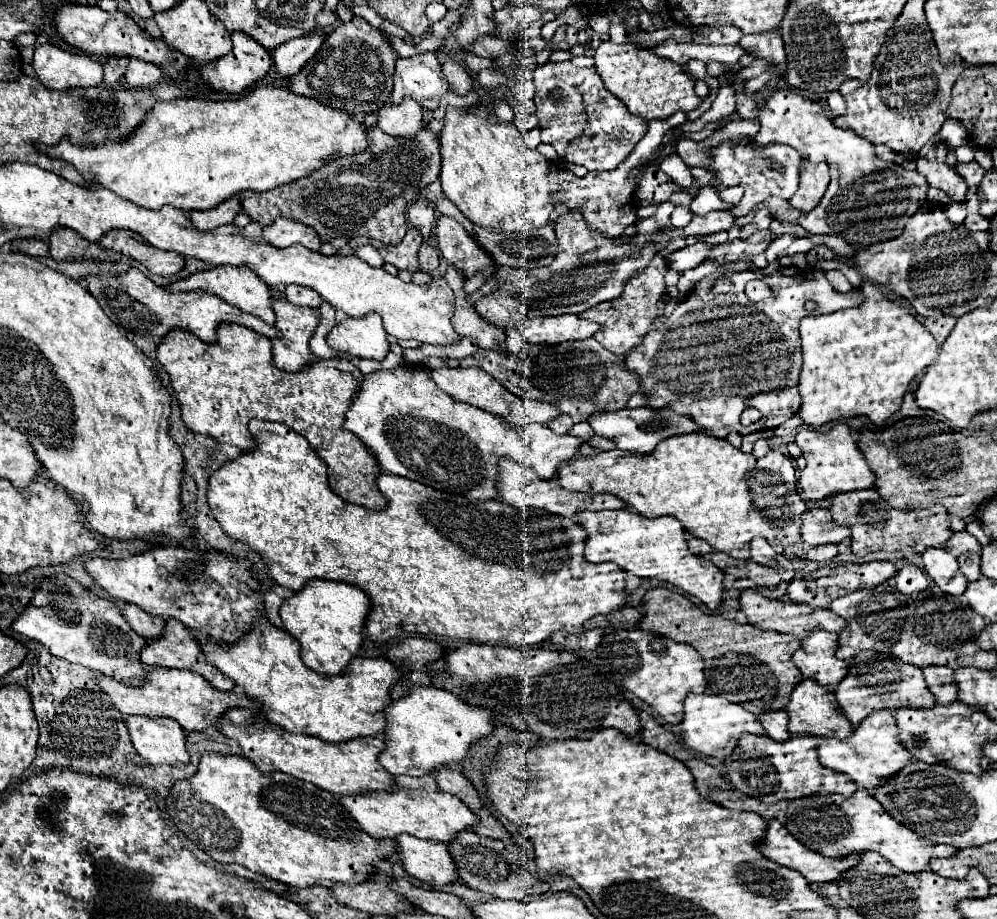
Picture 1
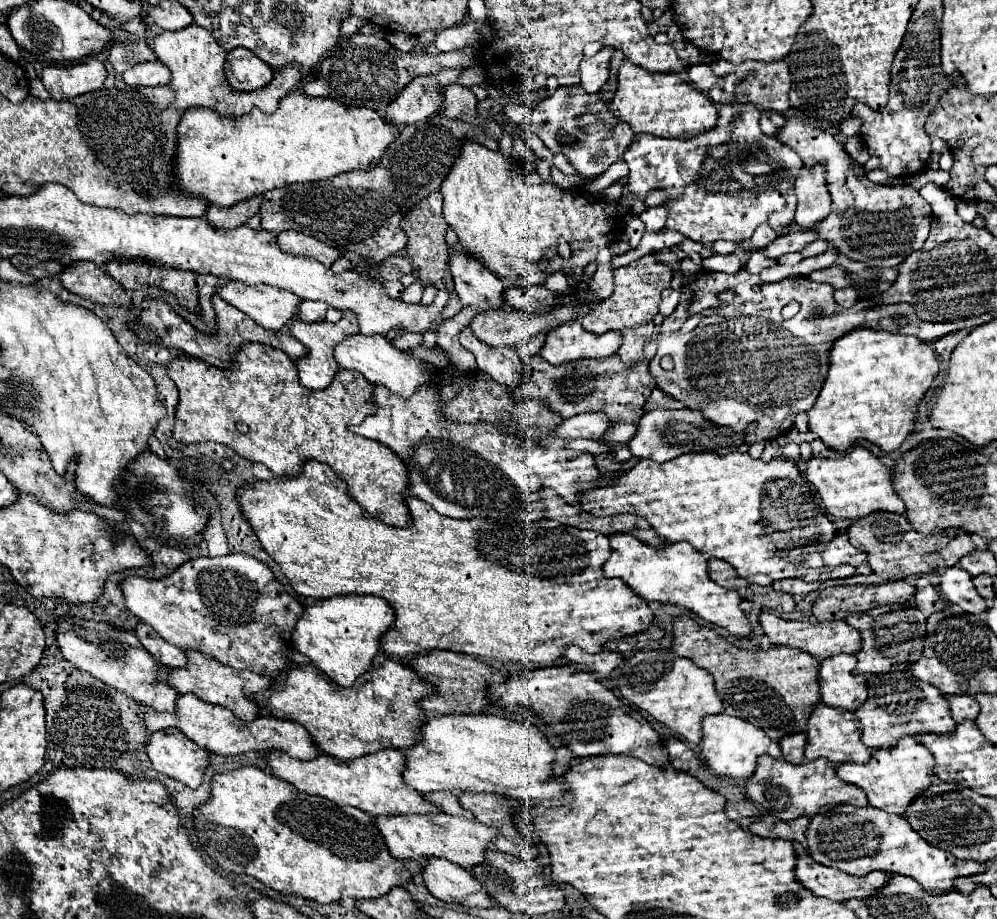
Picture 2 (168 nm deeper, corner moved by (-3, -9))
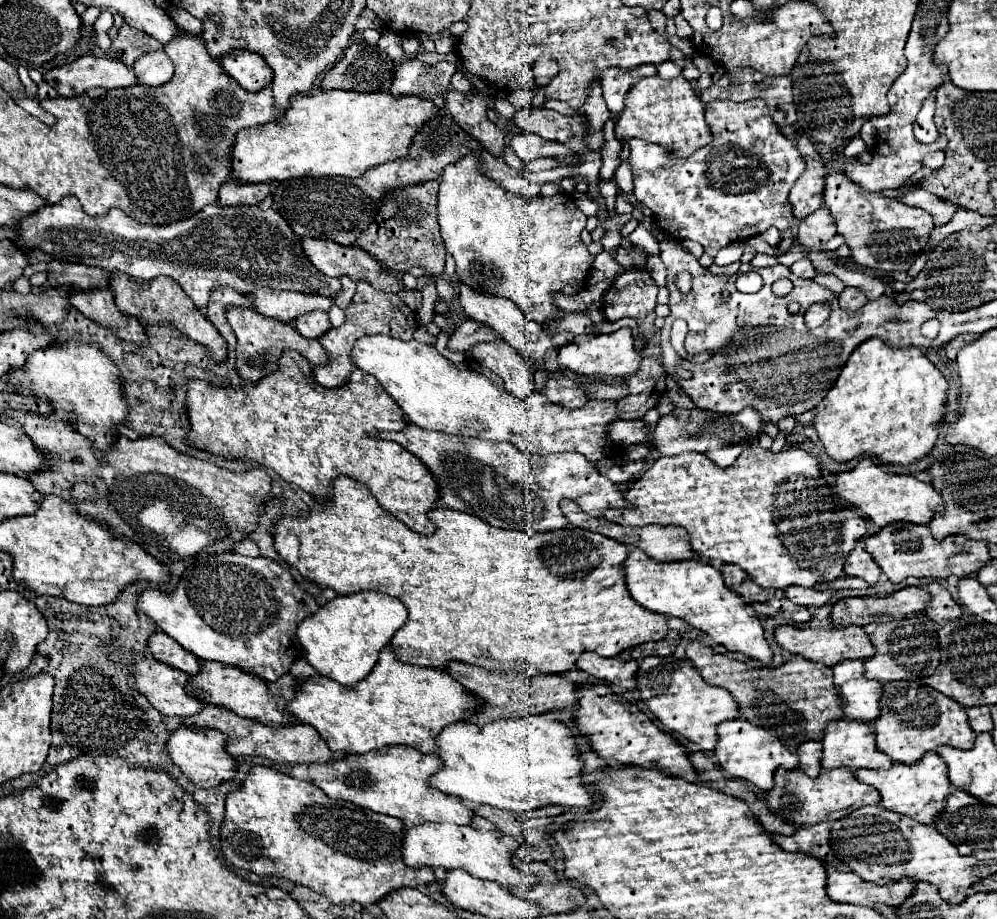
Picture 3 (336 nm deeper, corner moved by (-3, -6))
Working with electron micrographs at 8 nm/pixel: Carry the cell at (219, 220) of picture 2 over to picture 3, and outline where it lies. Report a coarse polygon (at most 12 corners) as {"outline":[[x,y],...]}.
{"outline":[[235,184],[219,190],[221,206],[257,206],[271,184]]}

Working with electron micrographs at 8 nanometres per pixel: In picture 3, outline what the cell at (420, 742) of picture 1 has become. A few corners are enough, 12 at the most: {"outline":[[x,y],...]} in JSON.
{"outline":[[539,716],[437,736],[429,786],[477,806],[589,806],[573,734]]}

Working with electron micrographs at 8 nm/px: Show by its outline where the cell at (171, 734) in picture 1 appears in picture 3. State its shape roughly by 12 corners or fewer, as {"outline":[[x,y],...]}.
{"outline":[[179,726],[171,762],[197,788],[231,780],[237,766],[219,730]]}

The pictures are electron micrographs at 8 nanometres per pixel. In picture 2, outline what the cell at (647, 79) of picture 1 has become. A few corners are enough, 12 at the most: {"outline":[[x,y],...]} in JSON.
{"outline":[[623,61],[611,111],[635,133],[689,139],[717,107],[677,73]]}

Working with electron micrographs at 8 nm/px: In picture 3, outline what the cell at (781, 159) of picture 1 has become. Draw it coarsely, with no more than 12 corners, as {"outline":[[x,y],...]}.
{"outline":[[763,100],[687,158],[627,140],[633,194],[709,256],[793,218],[805,162]]}

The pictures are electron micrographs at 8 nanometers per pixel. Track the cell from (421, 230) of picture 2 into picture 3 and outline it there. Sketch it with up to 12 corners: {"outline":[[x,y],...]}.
{"outline":[[437,180],[393,192],[357,244],[443,274]]}

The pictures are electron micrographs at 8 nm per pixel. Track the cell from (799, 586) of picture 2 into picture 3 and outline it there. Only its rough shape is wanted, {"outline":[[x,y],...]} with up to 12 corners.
{"outline":[[803,586],[783,590],[799,606],[823,606],[831,602],[833,590]]}

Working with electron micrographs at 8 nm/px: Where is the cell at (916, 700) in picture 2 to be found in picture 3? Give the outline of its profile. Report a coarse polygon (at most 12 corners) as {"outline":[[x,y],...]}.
{"outline":[[911,680],[883,686],[877,748],[913,764],[971,748],[961,704]]}

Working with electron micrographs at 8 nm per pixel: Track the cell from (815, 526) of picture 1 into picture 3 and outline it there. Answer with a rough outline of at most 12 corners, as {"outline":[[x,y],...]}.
{"outline":[[863,544],[847,556],[843,572],[869,584],[879,580],[881,568]]}

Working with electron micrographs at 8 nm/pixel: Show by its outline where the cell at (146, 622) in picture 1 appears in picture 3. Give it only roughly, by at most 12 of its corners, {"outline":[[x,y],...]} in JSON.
{"outline":[[161,630],[149,636],[155,660],[189,676],[199,672],[199,660]]}

